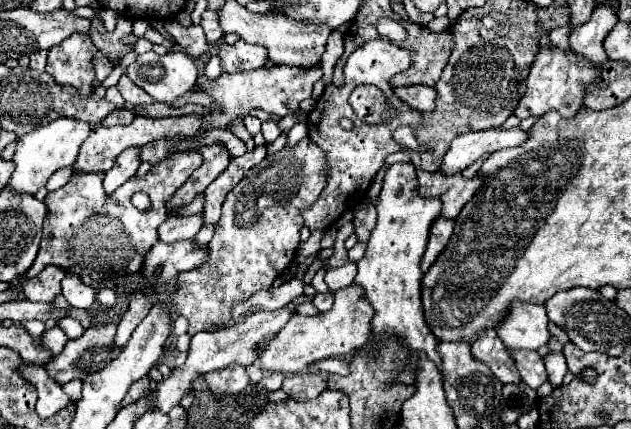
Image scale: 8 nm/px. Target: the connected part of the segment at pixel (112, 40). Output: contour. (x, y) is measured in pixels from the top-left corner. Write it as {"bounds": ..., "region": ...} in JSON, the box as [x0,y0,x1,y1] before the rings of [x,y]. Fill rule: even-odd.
{"bounds":[91,18,135,62],"region":[[[95,18],[95,36],[93,36],[91,40],[93,40],[93,44],[95,44],[107,58],[111,58],[113,62],[117,62],[119,58],[123,58],[127,52],[133,50],[135,44],[123,42],[123,38],[131,34],[131,20],[129,20],[129,18],[119,18],[113,32],[109,32],[109,30],[101,32],[101,30],[99,30],[99,24],[101,24],[101,22]]]}

